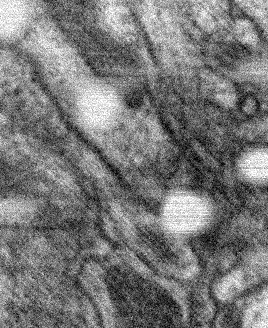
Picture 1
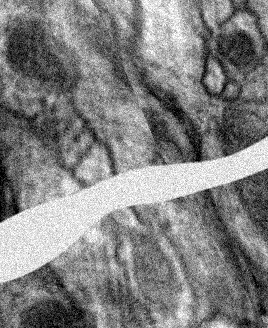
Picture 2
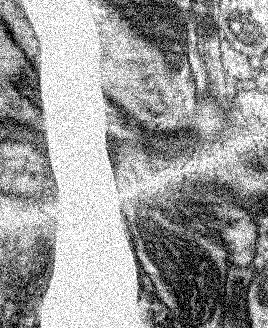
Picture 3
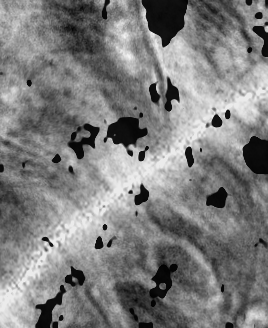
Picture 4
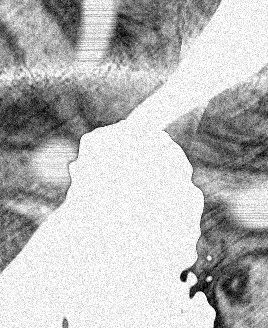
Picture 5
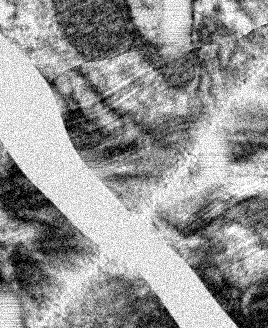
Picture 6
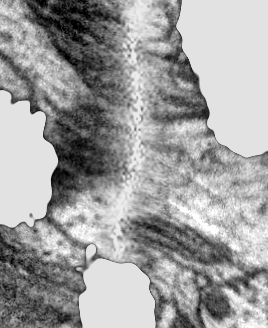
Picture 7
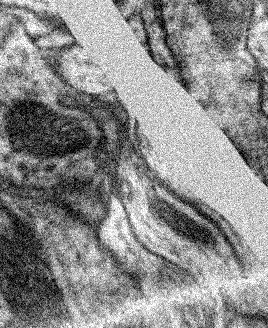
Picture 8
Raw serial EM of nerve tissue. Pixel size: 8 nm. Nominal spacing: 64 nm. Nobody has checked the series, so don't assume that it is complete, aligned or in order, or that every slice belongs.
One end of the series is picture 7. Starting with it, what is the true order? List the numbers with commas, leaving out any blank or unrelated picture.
7, 6, 5, 3, 1, 4, 2, 8

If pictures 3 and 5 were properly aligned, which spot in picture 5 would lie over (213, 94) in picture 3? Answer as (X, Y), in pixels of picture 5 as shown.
(226, 115)

